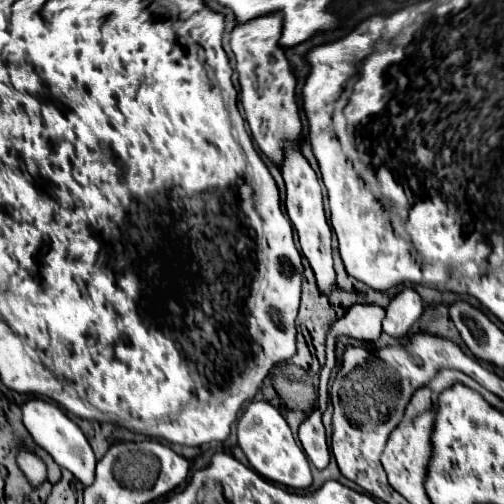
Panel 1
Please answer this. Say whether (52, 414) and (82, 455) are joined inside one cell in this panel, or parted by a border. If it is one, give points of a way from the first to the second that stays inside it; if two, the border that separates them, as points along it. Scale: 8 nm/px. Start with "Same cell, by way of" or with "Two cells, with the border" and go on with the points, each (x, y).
Same cell, by way of (71, 439)

